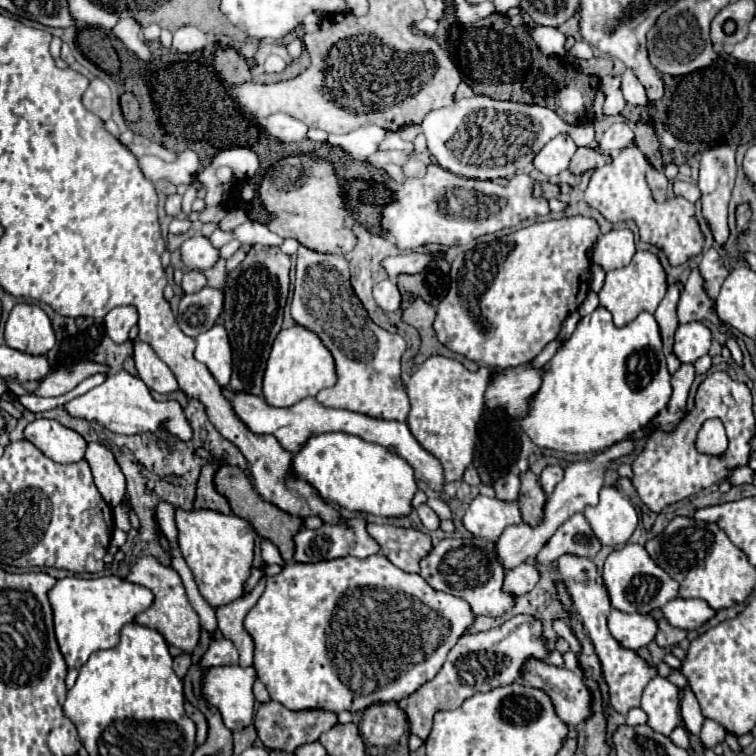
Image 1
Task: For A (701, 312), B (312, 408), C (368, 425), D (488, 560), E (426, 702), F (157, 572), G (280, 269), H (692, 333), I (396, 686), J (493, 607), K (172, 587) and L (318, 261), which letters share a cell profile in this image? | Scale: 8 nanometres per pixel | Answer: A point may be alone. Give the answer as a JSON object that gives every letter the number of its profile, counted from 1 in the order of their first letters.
{"A":1,"B":2,"C":2,"D":3,"E":4,"F":5,"G":6,"H":7,"I":8,"J":3,"K":5,"L":9}

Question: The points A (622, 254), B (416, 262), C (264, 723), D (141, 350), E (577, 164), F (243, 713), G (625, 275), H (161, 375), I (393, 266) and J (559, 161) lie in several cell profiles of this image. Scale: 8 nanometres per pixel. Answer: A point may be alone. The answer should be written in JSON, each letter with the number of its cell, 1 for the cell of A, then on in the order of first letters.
{"A":1,"B":2,"C":3,"D":4,"E":5,"F":6,"G":7,"H":4,"I":2,"J":8}

